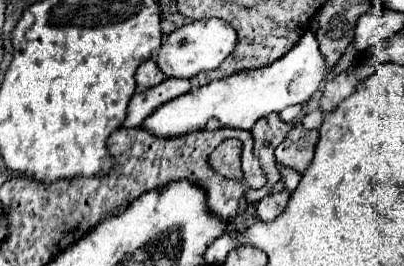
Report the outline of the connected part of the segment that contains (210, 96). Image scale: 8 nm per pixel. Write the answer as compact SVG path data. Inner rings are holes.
M306 31L302 39L278 61L260 69L240 71L230 77L210 81L204 87L192 89L158 107L142 123L142 127L148 127L156 135L182 135L186 131L204 129L206 121L210 117L216 117L222 127L250 129L260 117L266 117L272 111L282 111L290 105L306 103L326 79L328 71L330 69L326 67L326 59L318 49L316 35L312 31Z

